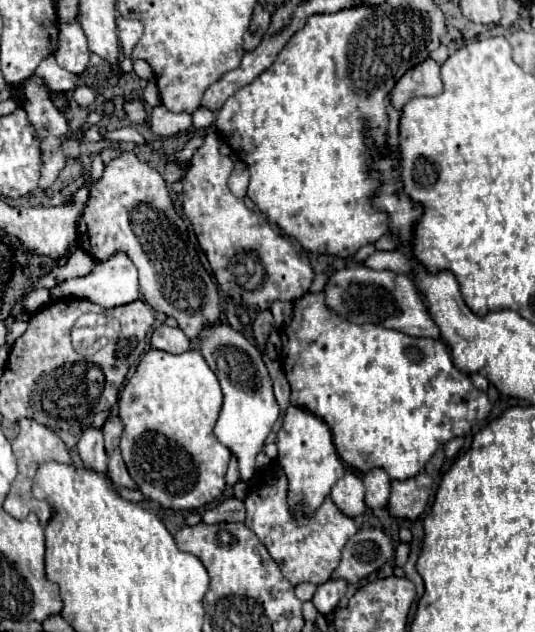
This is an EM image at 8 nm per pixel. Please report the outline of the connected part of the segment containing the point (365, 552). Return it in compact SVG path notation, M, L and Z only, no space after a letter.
M360 529L348 539L342 561L332 571L332 579L344 579L348 585L358 583L378 571L392 555L392 541L380 529Z

